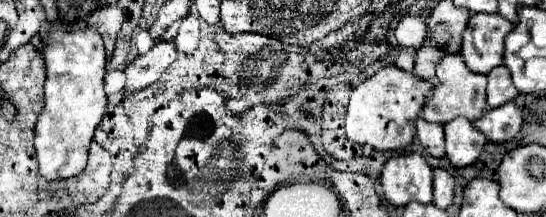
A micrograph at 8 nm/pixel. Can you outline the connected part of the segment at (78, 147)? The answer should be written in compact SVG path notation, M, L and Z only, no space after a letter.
M52 24L46 38L48 40L42 46L46 64L44 110L36 124L34 148L40 164L40 174L48 180L56 180L76 176L86 166L88 146L96 126L106 112L106 50L94 26L78 28L72 24Z

